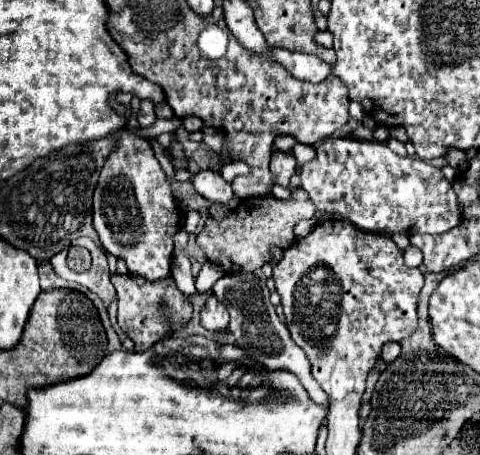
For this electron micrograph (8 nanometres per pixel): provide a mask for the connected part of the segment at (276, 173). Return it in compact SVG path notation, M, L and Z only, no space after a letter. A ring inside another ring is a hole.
M277 151L271 157L271 175L273 183L281 187L289 187L289 177L295 173L295 157L291 153L281 153Z

